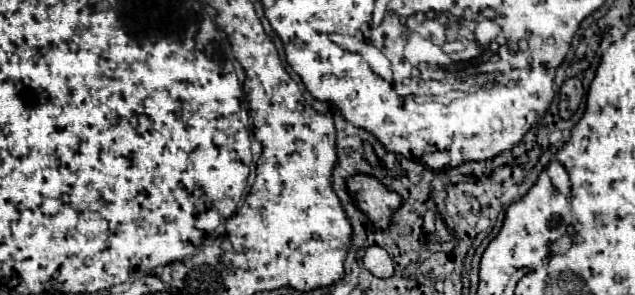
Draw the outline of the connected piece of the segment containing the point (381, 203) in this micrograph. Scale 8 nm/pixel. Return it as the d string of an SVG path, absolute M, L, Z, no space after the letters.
M370 174L350 176L346 180L346 192L350 192L356 208L362 210L378 230L386 230L392 224L394 212L398 212L404 204L398 192Z

